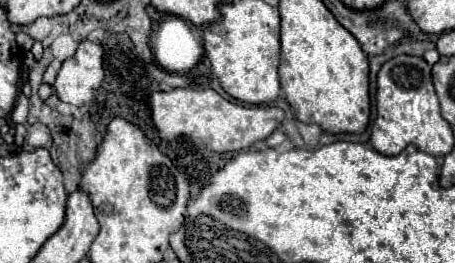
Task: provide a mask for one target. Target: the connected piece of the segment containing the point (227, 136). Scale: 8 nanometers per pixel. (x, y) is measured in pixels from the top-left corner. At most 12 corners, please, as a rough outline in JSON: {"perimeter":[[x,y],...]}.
{"perimeter":[[212,88],[150,94],[162,140],[238,152],[284,112],[242,106]]}

